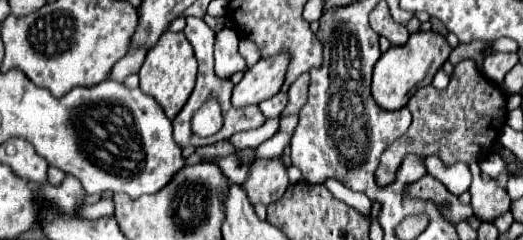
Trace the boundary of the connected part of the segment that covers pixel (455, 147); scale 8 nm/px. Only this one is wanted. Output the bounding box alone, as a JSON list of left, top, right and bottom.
[375,60,507,186]

